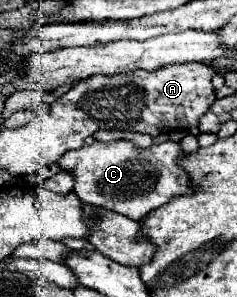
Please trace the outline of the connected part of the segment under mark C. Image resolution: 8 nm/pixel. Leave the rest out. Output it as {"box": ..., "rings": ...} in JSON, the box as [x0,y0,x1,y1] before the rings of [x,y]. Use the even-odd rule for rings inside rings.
{"box":[59,140,191,220],"rings":[[[129,140],[113,142],[93,142],[79,150],[69,150],[59,160],[59,168],[75,176],[73,192],[81,202],[93,204],[95,208],[105,208],[129,216],[131,220],[143,220],[149,212],[167,204],[177,194],[187,194],[191,190],[189,176],[179,166],[183,150],[177,142],[153,144],[145,150],[135,148]]]}

